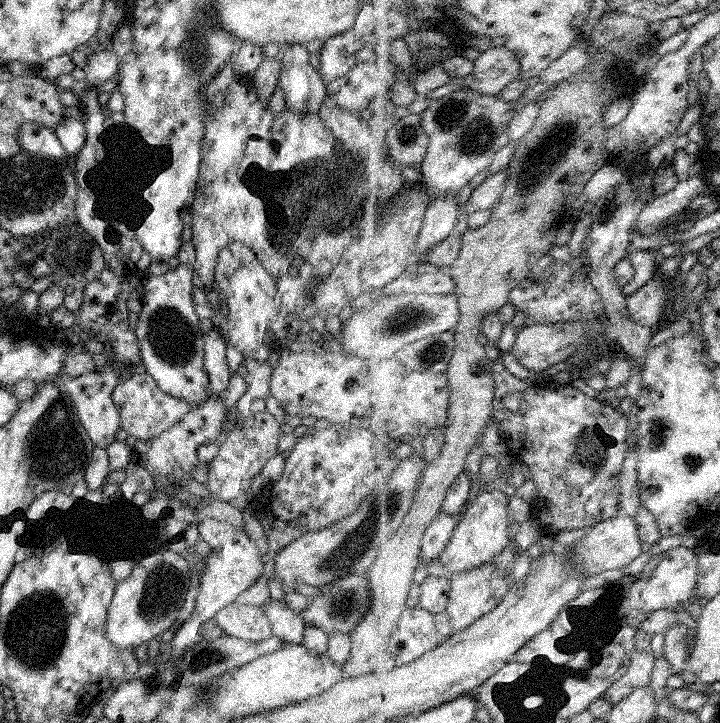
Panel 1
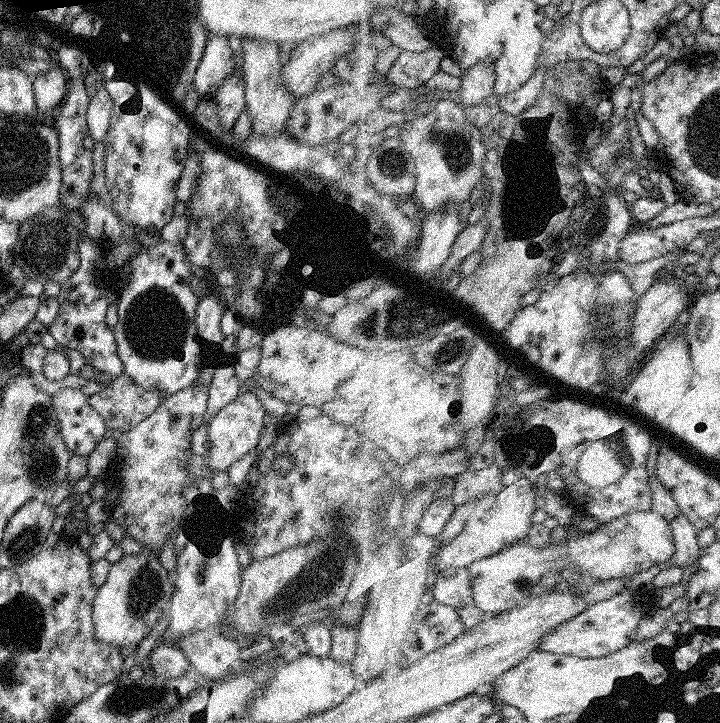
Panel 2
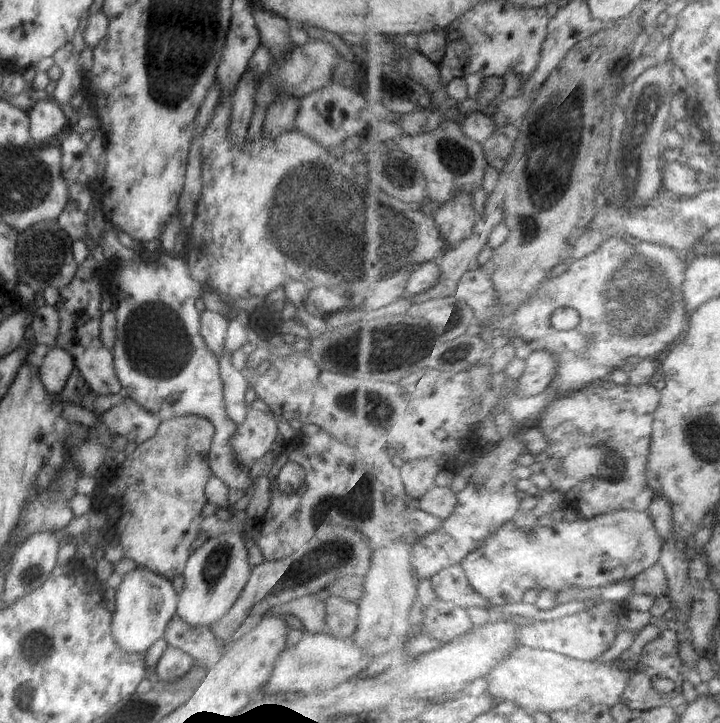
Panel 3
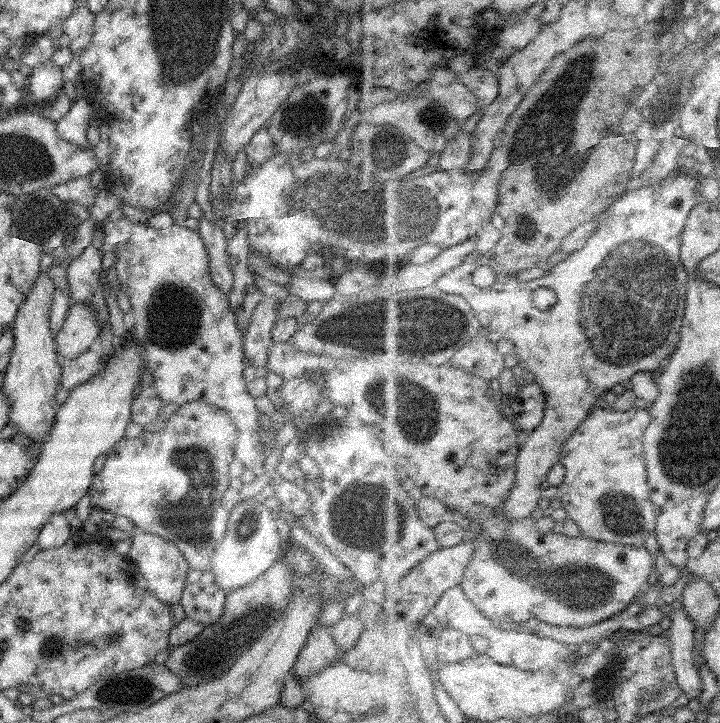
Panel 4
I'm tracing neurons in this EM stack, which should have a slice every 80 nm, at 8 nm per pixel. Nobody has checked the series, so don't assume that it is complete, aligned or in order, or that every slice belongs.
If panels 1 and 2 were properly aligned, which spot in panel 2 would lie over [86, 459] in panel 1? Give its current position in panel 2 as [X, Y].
[63, 470]

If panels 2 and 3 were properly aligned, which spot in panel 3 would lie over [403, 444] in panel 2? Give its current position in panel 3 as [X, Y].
[406, 436]

